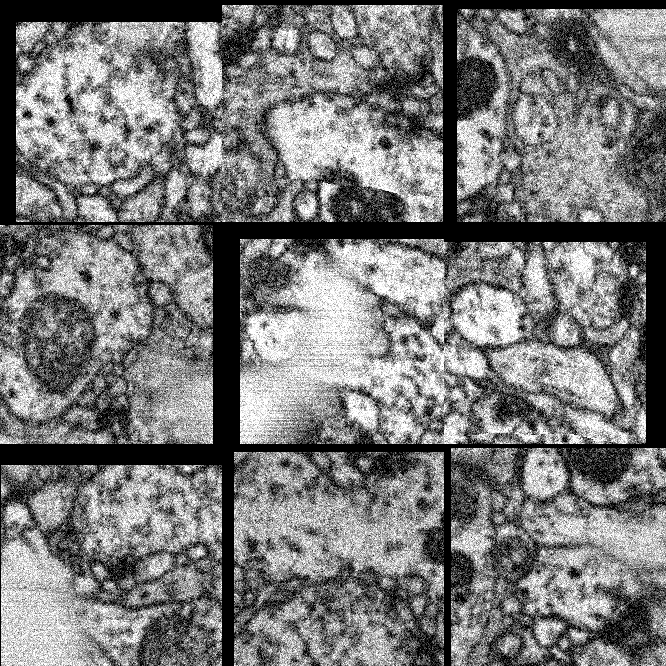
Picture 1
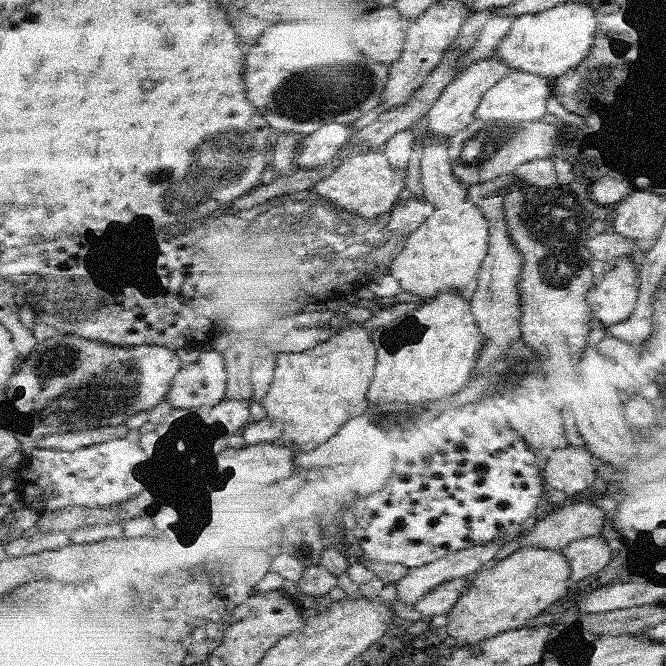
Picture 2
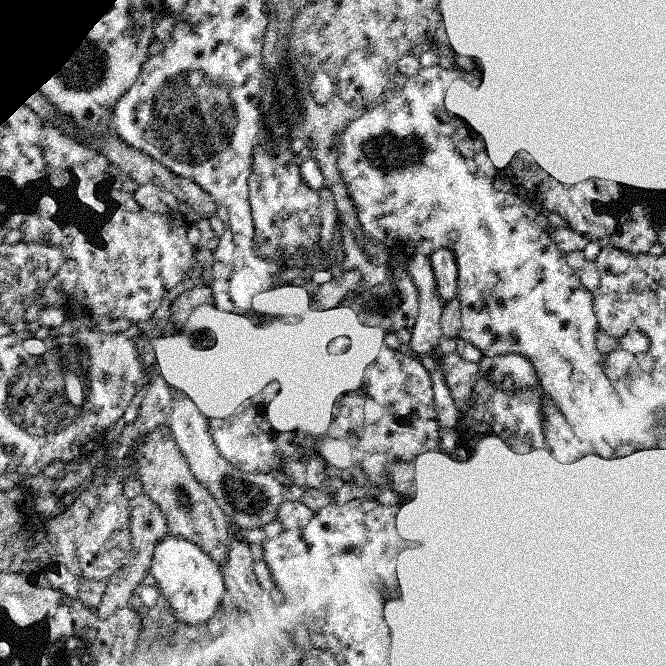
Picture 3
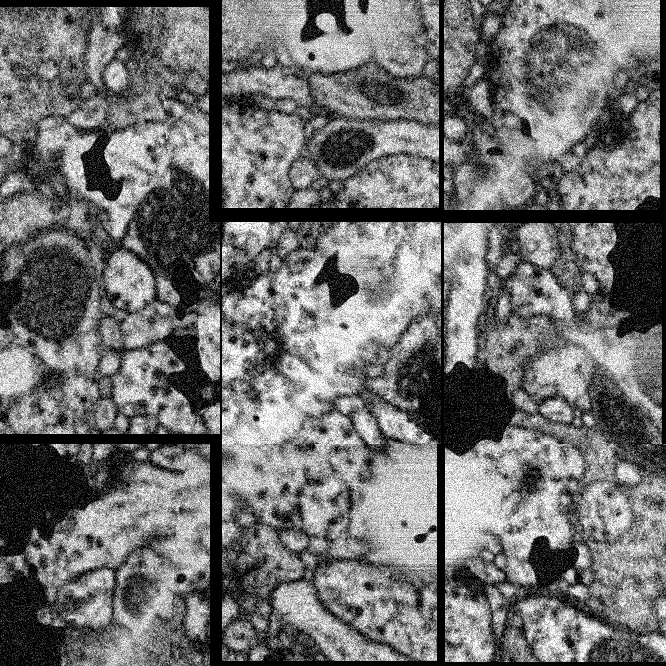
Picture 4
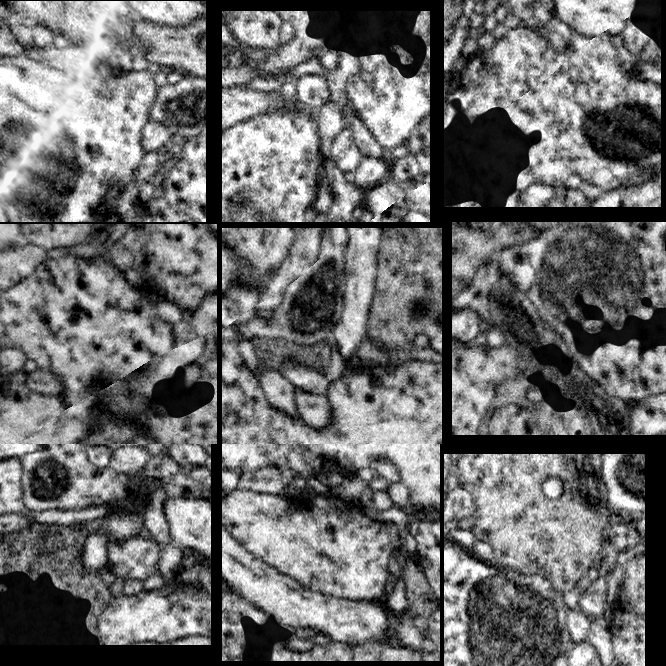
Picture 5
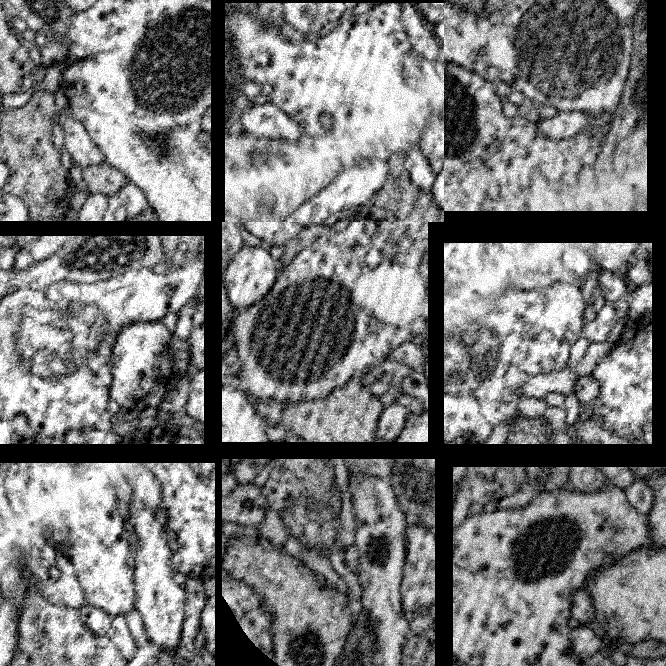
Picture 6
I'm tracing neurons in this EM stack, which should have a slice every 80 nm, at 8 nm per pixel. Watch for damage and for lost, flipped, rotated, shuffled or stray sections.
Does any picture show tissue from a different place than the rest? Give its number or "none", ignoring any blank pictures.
2

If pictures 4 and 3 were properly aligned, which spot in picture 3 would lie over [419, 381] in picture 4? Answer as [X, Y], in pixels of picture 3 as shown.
[384, 301]

